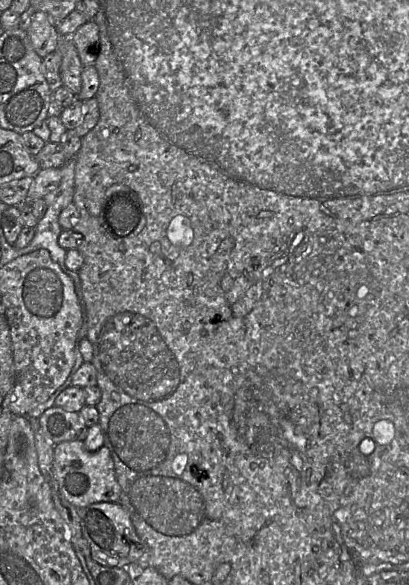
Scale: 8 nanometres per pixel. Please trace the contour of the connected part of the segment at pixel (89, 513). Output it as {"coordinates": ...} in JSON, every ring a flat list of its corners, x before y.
{"coordinates":[[98,502,78,508,82,537,88,543,90,556,96,563,125,569,133,564,146,550,138,537,129,514,118,502]]}

